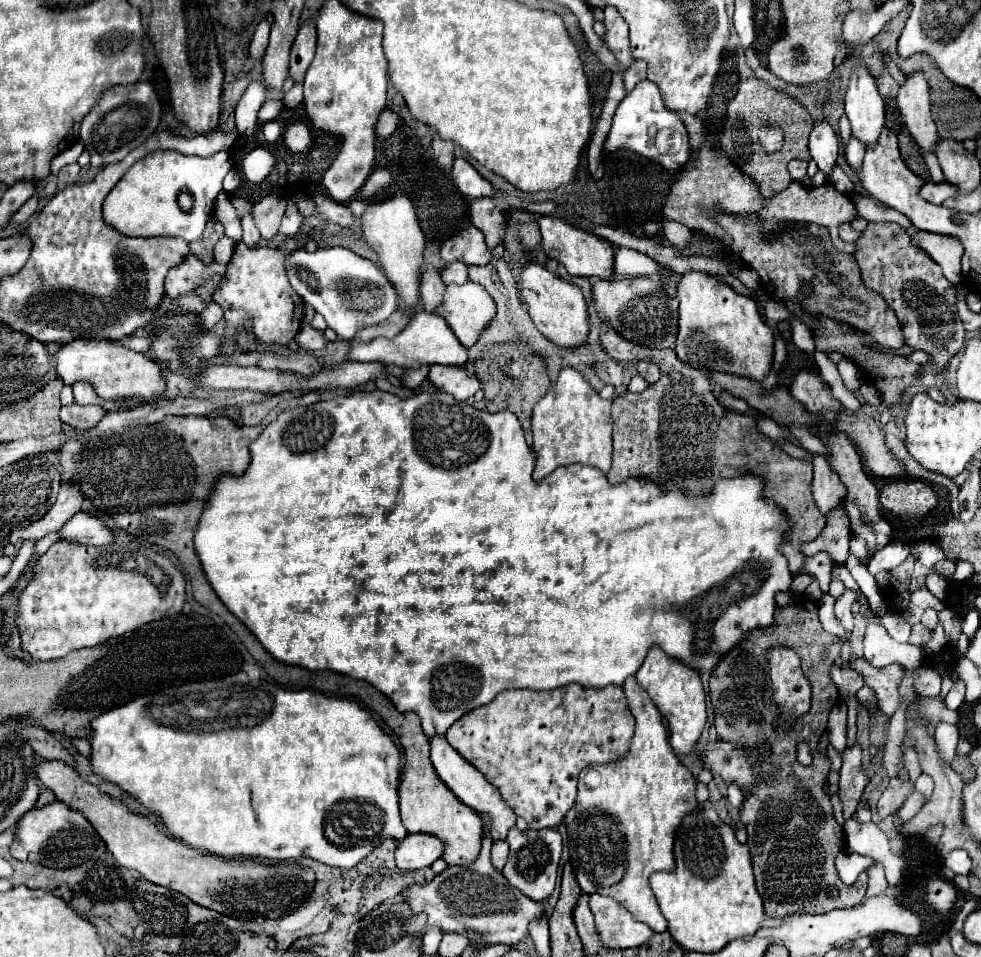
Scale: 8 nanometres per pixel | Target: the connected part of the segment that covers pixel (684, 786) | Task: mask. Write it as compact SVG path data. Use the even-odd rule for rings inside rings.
M634 677L622 685L636 717L636 731L626 759L608 765L592 765L580 773L578 797L566 815L570 861L584 893L600 893L616 899L636 921L648 923L654 933L668 929L648 877L656 871L674 871L674 837L680 819L698 807L696 779L674 755L662 717L648 693ZM610 851L624 853L624 875L616 885L600 887L588 873L610 869Z

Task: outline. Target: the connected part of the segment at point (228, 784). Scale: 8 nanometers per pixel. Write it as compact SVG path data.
M236 673L226 679L218 681L202 681L202 683L188 683L180 687L168 687L156 695L144 695L120 707L114 707L92 721L92 769L94 773L102 775L106 781L120 785L132 797L136 797L142 805L156 811L168 831L184 839L188 845L196 849L206 849L224 859L244 859L244 857L258 857L258 859L272 859L272 861L292 861L298 857L310 857L320 863L352 869L362 859L366 859L374 847L378 847L384 839L402 841L408 831L402 827L398 801L390 799L390 793L398 793L400 783L400 751L392 737L380 729L380 725L372 719L370 711L362 709L356 701L338 699L338 697L324 697L312 691L286 691L274 687L266 681L250 681L246 673Z

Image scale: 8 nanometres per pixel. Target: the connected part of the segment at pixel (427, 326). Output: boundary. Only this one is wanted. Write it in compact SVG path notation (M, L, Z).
M420 311L412 315L412 321L404 331L400 331L394 339L378 337L368 343L350 343L348 349L350 361L380 361L386 365L398 365L398 367L422 367L422 365L464 365L466 363L466 349L458 343L458 339L452 335L452 329L448 323L432 313Z

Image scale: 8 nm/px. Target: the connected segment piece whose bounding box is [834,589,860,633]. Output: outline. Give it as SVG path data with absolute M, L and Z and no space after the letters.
M846 589L840 597L838 597L838 601L836 601L836 617L840 619L840 623L846 627L846 631L850 633L852 631L852 613L850 613L850 607L852 607L852 603L856 603L860 599L860 595L856 593L856 591L850 591L850 589Z

